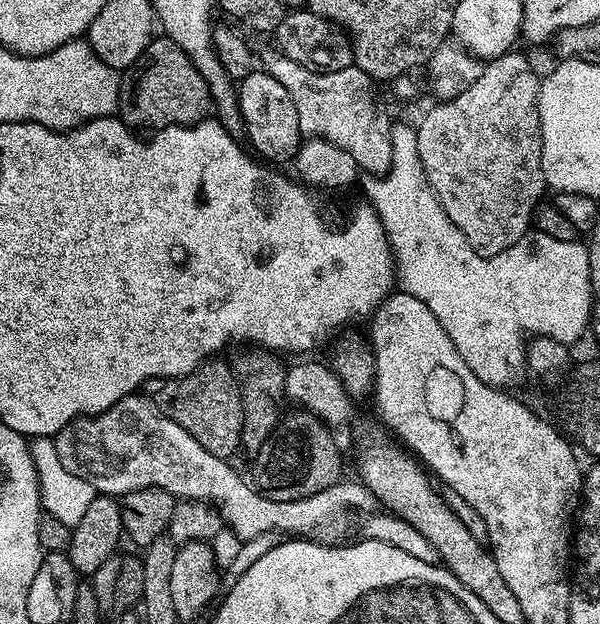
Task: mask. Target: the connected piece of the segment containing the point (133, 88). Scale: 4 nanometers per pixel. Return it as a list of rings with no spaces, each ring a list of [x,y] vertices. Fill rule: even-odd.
[[[153,38],[149,46],[122,73],[119,82],[118,119],[128,128],[190,128],[208,119],[212,111],[211,95],[201,70],[189,62],[189,54],[177,46],[177,42],[166,38]]]

